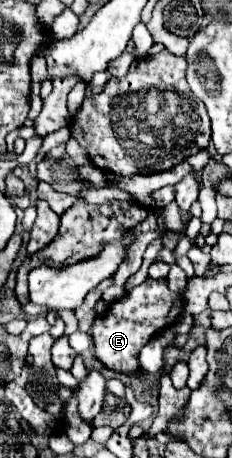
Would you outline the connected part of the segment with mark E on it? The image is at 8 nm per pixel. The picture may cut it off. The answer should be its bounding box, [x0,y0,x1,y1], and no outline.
[92,280,184,376]

